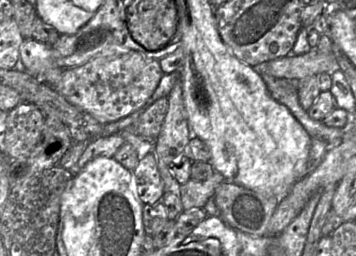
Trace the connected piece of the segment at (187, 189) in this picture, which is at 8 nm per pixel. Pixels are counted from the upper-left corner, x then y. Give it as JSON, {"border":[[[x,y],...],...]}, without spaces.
{"border":[[[214,171],[213,174],[205,180],[195,181],[189,179],[180,185],[179,196],[184,211],[196,208],[203,208],[207,200],[213,197],[216,187],[225,181],[223,175]]]}

